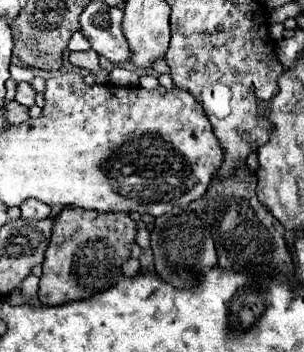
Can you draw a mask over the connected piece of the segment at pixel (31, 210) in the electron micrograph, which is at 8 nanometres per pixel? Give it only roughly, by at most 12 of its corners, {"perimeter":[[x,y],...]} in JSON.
{"perimeter":[[38,200],[22,202],[22,218],[50,216],[50,206]]}

